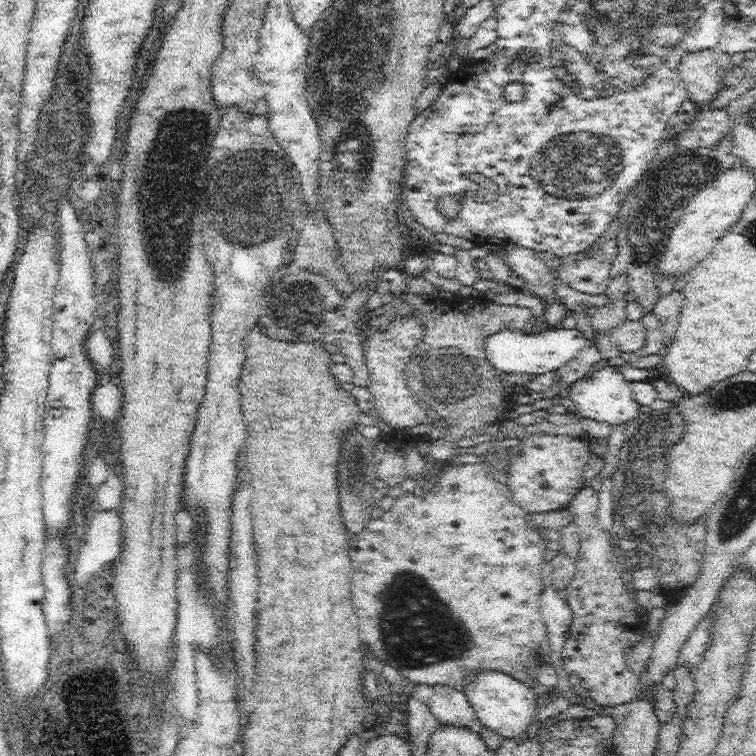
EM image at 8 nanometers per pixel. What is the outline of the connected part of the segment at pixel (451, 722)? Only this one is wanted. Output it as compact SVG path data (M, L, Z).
M444 685L433 686L433 694L428 702L430 712L444 727L468 729L478 733L484 726L463 691Z

